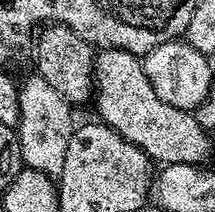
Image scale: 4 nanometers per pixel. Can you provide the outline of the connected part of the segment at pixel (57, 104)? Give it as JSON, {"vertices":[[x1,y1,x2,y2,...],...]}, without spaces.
{"vertices":[[31,75,20,85,20,123,18,132,22,159,25,166,34,171,42,171,47,177,59,178,62,163,66,163,66,147,70,143,70,135,74,128,72,121,73,106,69,105,46,79,39,75]]}

